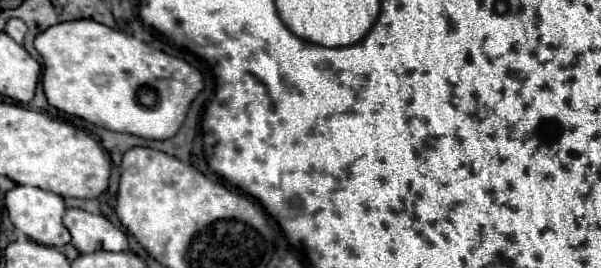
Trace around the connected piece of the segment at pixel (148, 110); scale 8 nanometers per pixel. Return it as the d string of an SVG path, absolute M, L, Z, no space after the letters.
M91 19L57 23L41 31L35 37L35 49L43 57L43 91L49 105L119 133L131 133L145 139L173 137L185 121L189 105L203 89L201 73L187 61L171 57L123 31Z

